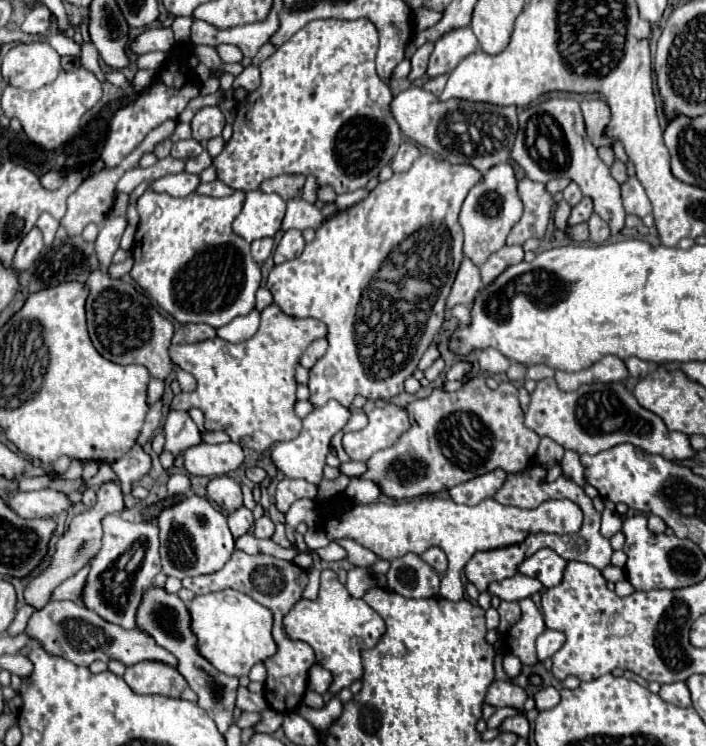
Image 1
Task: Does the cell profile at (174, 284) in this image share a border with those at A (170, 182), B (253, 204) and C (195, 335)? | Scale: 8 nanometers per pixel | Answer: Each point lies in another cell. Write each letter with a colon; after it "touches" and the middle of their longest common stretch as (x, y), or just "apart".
A: touches (170, 194)
B: touches (234, 220)
C: touches (200, 322)

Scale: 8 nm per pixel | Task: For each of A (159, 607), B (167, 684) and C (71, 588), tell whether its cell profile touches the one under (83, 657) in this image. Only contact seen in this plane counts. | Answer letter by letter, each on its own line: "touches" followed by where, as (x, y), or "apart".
A: touches (158, 644)
B: touches (153, 659)
C: touches (66, 599)

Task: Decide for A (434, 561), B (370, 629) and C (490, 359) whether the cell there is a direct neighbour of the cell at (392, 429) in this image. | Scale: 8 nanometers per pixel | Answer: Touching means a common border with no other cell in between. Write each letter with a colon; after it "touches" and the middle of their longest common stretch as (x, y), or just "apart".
A: apart
B: apart
C: apart

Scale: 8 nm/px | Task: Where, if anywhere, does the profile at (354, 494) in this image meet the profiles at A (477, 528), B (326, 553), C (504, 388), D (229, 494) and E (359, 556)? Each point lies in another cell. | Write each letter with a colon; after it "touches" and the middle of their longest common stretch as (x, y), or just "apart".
A: touches (363, 504)
B: apart
C: touches (374, 483)
D: apart
E: apart

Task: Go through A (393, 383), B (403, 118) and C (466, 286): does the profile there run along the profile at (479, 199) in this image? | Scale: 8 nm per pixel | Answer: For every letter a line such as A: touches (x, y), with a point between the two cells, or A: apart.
A: touches (459, 213)
B: touches (495, 165)
C: touches (472, 261)

